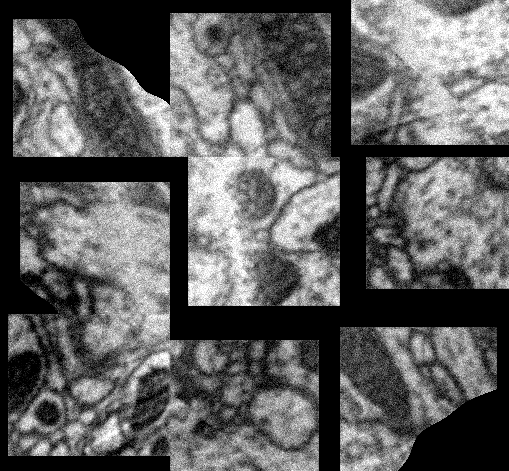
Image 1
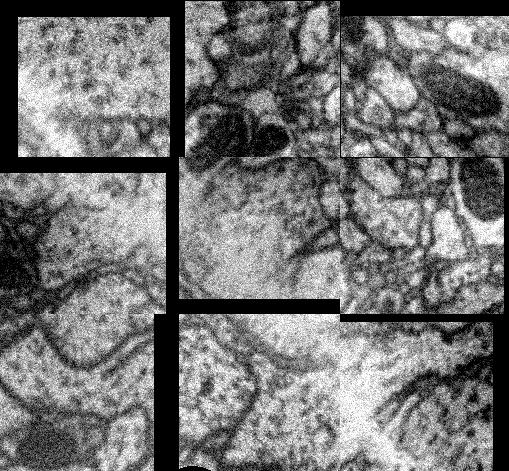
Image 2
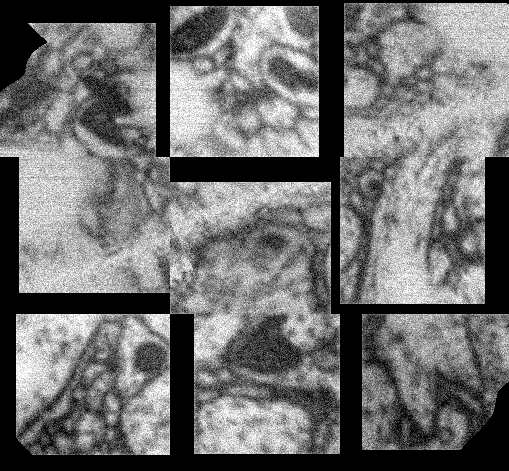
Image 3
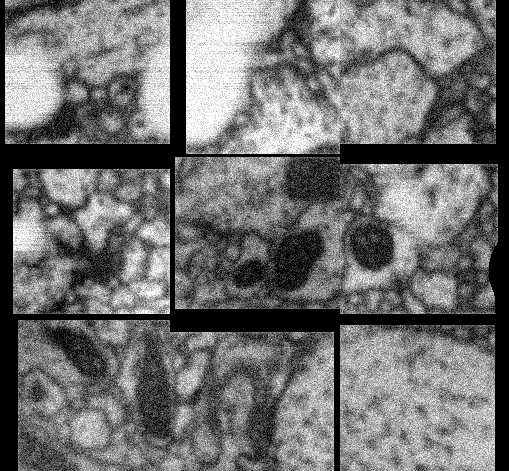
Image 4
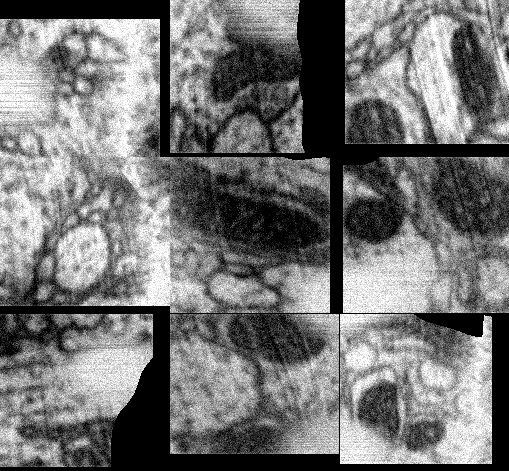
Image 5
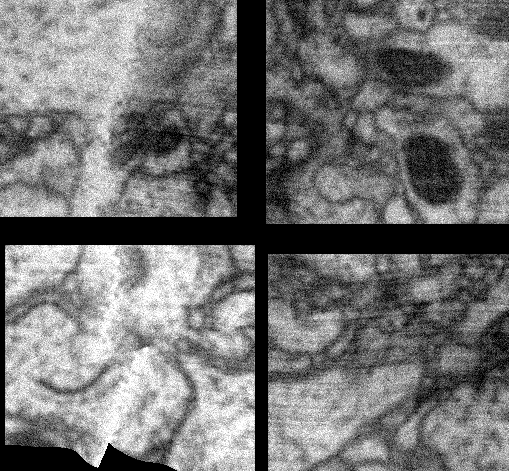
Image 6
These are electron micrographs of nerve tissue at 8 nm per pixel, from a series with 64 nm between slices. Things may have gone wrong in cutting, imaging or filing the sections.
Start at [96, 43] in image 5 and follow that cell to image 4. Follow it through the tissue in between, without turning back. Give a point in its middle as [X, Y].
[111, 327]

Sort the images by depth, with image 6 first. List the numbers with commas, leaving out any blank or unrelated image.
6, 2, 3, 4, 1, 5

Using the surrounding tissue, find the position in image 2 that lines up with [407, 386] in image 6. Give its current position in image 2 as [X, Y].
[394, 380]

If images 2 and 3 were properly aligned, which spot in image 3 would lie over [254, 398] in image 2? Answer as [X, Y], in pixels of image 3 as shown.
[385, 374]

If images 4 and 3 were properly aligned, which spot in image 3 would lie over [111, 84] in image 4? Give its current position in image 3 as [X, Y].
[379, 178]

